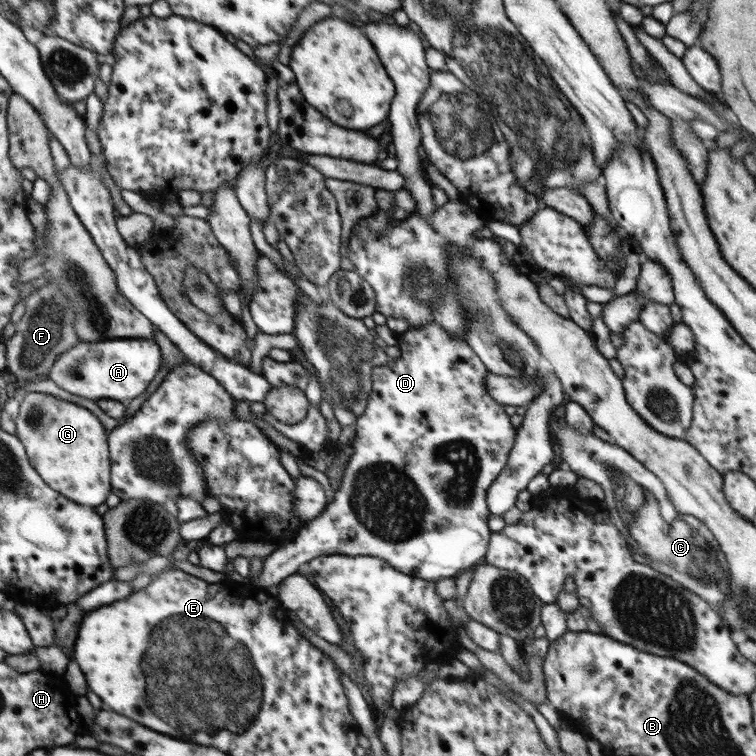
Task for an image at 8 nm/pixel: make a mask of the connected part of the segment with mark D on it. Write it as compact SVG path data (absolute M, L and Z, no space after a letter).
M427 322L422 326L410 327L406 332L395 333L395 335L397 342L404 342L404 352L401 352L400 359L391 358L387 364L372 369L371 393L364 414L356 419L355 437L350 442L352 455L345 466L342 482L335 492L333 500L327 504L325 510L318 517L309 520L297 530L296 538L285 545L278 546L272 554L264 558L260 576L255 578L253 582L248 580L248 583L255 588L269 590L270 585L278 585L287 576L304 570L309 560L326 555L374 556L381 558L404 574L436 582L441 578L455 578L458 572L484 561L491 537L491 531L488 529L490 512L486 502L487 490L507 463L517 429L512 426L511 416L504 411L504 404L498 404L490 396L489 390L485 387L489 371L464 338L450 336L436 322Z

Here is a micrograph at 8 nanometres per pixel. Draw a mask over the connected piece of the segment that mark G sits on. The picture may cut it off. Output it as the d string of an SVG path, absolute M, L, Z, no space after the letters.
M29 392L20 403L16 428L30 464L50 488L79 505L104 507L111 492L109 444L92 412L50 394Z

